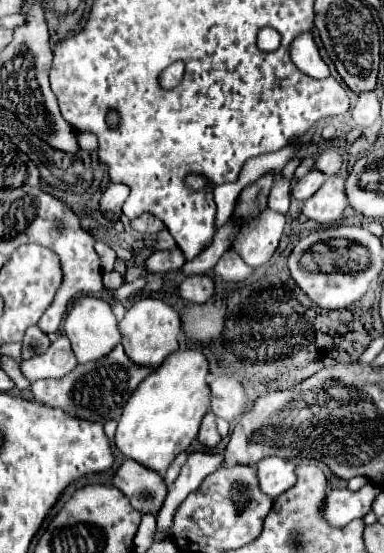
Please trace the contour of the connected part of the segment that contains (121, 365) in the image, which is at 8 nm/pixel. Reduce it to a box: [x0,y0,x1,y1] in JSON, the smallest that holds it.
[32,344,152,422]

